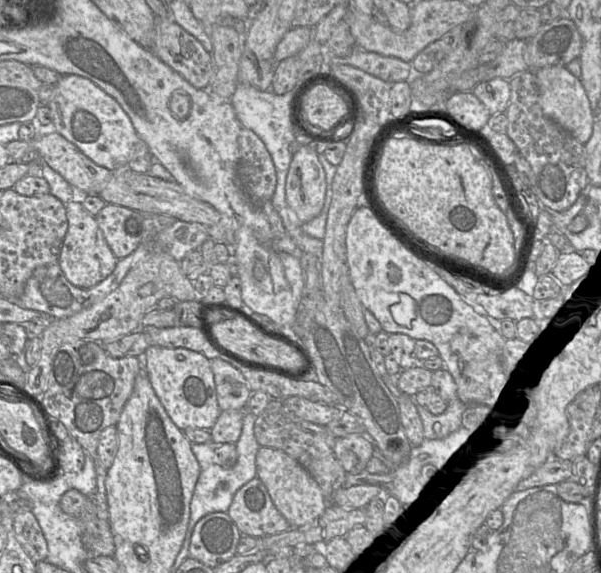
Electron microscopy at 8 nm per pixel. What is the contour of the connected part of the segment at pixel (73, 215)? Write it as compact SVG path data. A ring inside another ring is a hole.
M77 197L66 204L66 215L68 229L58 263L70 283L83 289L94 287L115 270L118 259L106 242L96 217L84 208L81 198Z

